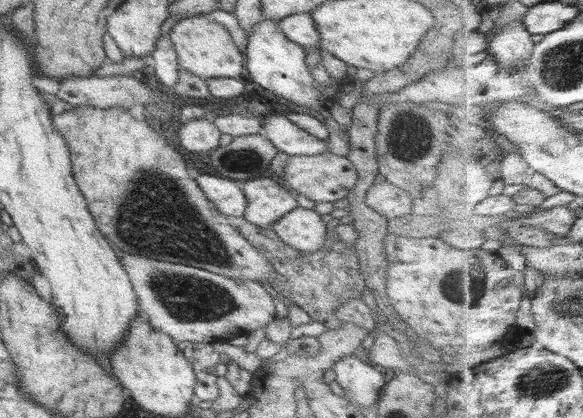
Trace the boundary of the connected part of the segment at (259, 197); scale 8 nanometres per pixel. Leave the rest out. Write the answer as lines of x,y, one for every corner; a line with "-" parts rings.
267,174
248,180
240,187
246,200
242,220
255,227
268,229
296,207
294,195

